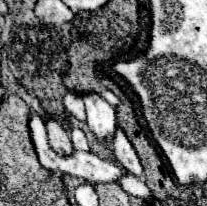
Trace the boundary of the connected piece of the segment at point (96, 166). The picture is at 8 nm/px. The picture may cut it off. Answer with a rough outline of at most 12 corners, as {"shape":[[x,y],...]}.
{"shape":[[31,113],[27,127],[39,163],[91,185],[115,181],[121,167],[91,151],[57,155],[47,143],[45,123]]}

